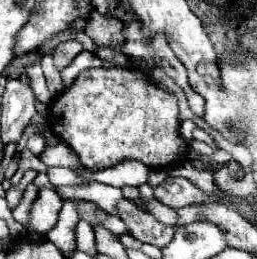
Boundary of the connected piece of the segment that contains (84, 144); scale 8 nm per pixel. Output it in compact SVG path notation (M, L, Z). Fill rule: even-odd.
M91 68L91 70L85 70L85 72L81 72L77 76L77 80L73 82L71 88L67 88L61 96L57 96L51 102L51 110L49 112L51 112L51 130L53 130L53 134L59 136L67 146L71 146L79 154L79 158L81 158L81 162L83 162L83 166L87 170L103 170L103 168L109 168L109 166L121 162L121 160L139 160L139 162L143 162L149 168L167 168L173 162L175 164L183 162L183 158L185 158L185 154L189 150L189 146L185 144L185 140L179 136L179 108L177 108L177 98L173 94L169 94L169 92L153 86L149 82L147 74L143 74L137 68Z

